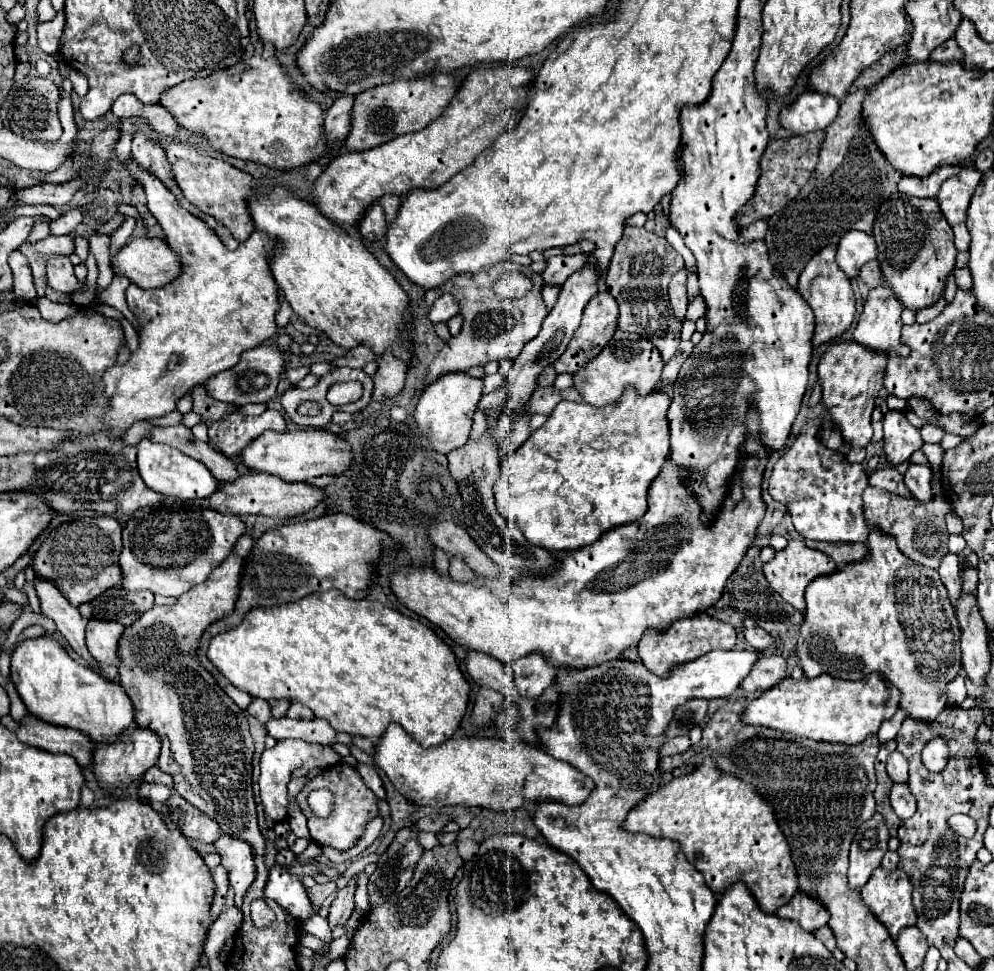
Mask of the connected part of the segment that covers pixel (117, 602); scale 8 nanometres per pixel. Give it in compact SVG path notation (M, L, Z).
M114 586L94 598L90 602L92 616L98 620L112 620L120 622L124 626L134 624L142 612L150 610L154 606L154 594L148 590L140 592L124 592L120 586Z

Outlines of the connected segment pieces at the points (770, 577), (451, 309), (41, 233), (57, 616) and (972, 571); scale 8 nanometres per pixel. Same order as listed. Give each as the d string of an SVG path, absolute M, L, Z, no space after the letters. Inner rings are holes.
M790 540L788 546L780 552L774 554L774 558L770 562L764 564L762 568L762 574L766 576L768 584L788 602L792 604L796 610L804 612L806 608L806 602L804 602L804 590L806 586L816 578L816 576L822 576L822 574L830 574L836 570L836 564L832 562L832 558L820 550L812 550L808 548L802 540Z
M442 294L442 296L434 302L428 318L430 318L434 324L438 324L438 322L448 322L448 320L450 320L452 316L456 316L456 314L460 314L460 306L458 306L456 298L454 298L452 294Z
M40 220L40 222L34 224L34 228L32 228L27 241L36 242L36 240L46 238L48 234L50 234L50 220Z
M36 578L34 588L36 588L40 604L42 604L42 614L52 618L56 622L58 632L68 640L68 644L74 648L74 652L82 660L86 660L86 664L90 668L96 668L98 664L94 662L92 654L86 650L86 642L84 642L84 632L86 632L88 620L78 612L78 608L74 608L62 596L62 592L56 590L56 586L52 582Z
M964 568L960 572L960 576L962 576L962 588L968 590L968 592L972 592L972 594L974 594L974 588L978 584L978 576L976 574L978 574L976 568Z

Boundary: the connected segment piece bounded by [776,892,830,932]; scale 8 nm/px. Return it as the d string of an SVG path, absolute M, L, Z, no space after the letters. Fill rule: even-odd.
M796 892L794 898L788 904L784 904L776 914L780 918L796 920L808 932L826 926L830 918L830 912L822 906L822 902L816 902L816 898L810 898L808 894L802 892Z

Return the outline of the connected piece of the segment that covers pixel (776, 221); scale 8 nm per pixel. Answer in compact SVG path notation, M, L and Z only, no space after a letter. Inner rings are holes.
M866 88L854 90L840 104L836 120L824 130L824 142L814 174L784 210L766 218L766 224L770 226L764 242L770 262L794 290L798 286L800 272L816 252L836 244L848 230L872 234L872 222L878 214L878 206L896 190L896 184L902 178L902 174L882 158L870 134L862 128L860 112L864 94Z

